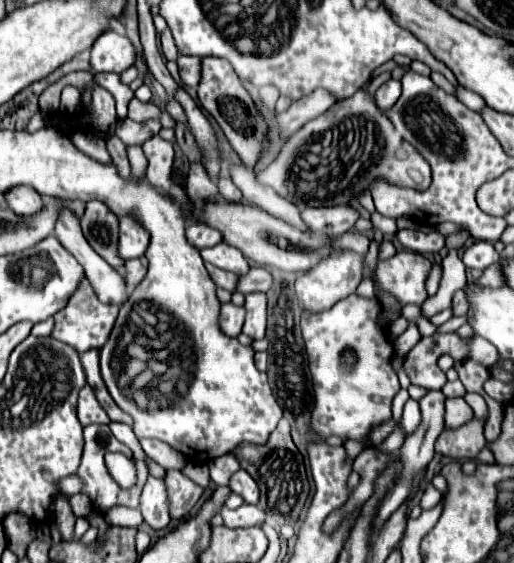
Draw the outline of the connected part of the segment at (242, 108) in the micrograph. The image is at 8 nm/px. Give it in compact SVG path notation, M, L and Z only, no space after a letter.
M202 57L202 79L198 85L198 101L200 101L202 109L206 109L216 119L216 123L224 131L226 139L230 141L232 149L238 153L242 163L254 167L254 163L258 161L258 155L262 151L266 121L256 111L250 95L242 87L232 65L226 59L218 59L218 61L216 59L218 57Z

